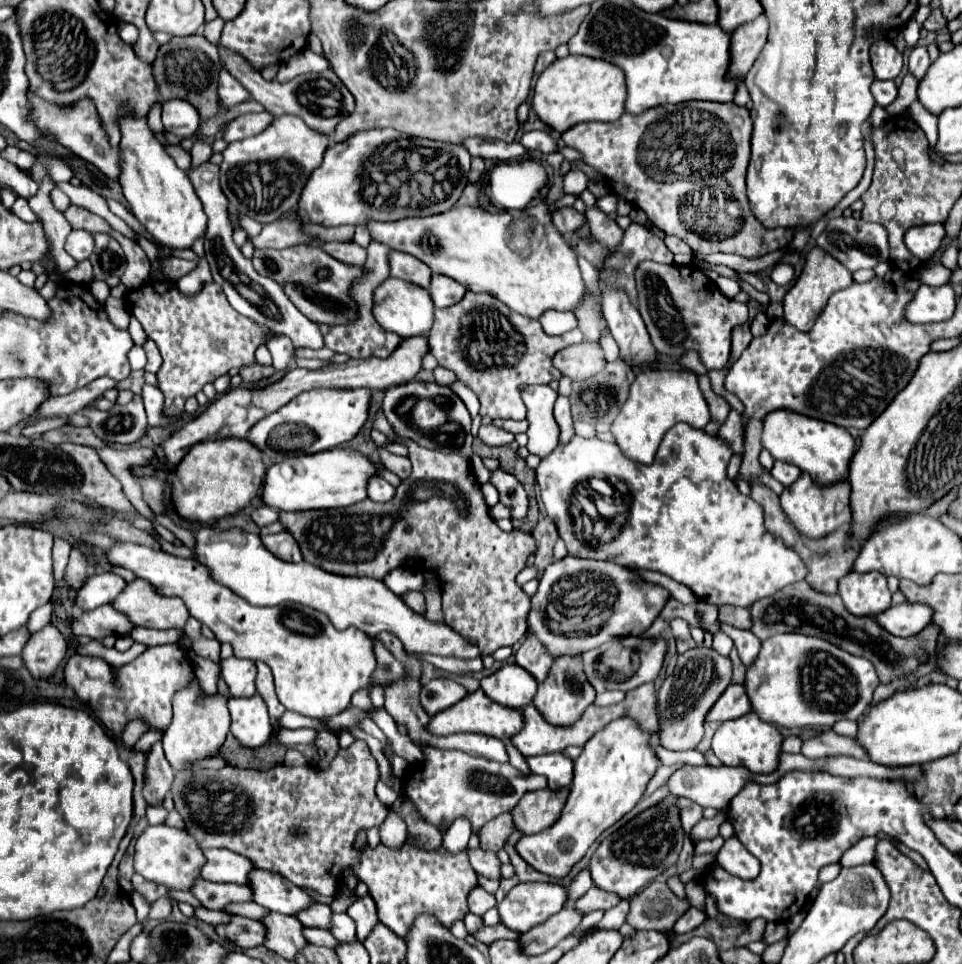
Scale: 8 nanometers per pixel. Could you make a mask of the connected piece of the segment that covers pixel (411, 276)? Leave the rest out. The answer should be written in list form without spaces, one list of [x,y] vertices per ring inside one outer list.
[[[390,251],[390,275],[428,289],[432,271],[428,269],[428,265],[424,265],[422,261],[416,261],[414,257],[408,257],[406,253]]]

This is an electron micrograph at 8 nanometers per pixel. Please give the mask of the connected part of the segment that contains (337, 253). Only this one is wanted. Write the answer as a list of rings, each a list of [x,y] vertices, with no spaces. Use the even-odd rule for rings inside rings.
[[[330,241],[330,243],[324,243],[322,249],[328,255],[332,255],[334,259],[338,259],[340,263],[344,263],[344,265],[352,265],[352,267],[358,265],[358,267],[362,267],[364,261],[366,261],[366,249],[362,249],[354,241],[348,241],[348,243]]]

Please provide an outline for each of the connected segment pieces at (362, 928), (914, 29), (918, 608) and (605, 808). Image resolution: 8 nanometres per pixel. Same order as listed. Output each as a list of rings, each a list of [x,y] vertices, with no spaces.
[[[370,895],[366,897],[360,897],[348,911],[346,911],[354,923],[356,923],[356,937],[358,941],[366,941],[366,937],[370,935],[370,931],[374,929],[374,925],[378,923],[378,917],[376,917],[376,907],[374,907],[374,901]]]
[[[912,18],[906,23],[903,29],[903,36],[908,47],[915,47],[920,39],[921,27]]]
[[[906,601],[902,605],[890,607],[888,613],[880,613],[876,621],[898,637],[912,637],[932,621],[932,607]]]
[[[620,717],[588,739],[582,755],[574,761],[572,787],[556,825],[536,835],[520,837],[516,843],[518,855],[536,871],[564,879],[586,855],[600,833],[612,827],[640,801],[648,781],[658,769],[658,759],[648,745],[650,737],[652,735],[644,733],[636,721],[630,717]]]

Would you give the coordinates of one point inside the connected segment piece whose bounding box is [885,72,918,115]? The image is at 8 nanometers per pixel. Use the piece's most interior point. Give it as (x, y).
(907, 92)

